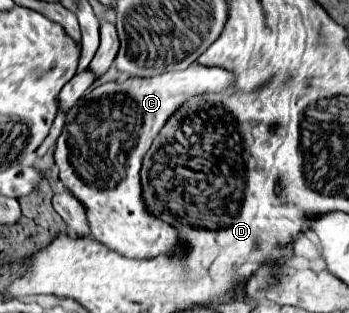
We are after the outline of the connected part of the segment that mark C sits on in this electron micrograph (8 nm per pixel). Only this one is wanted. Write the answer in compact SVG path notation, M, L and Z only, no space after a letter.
M190 65L184 71L172 71L156 77L128 77L126 81L118 83L104 83L94 87L90 93L86 93L76 107L72 107L66 115L64 129L60 133L60 139L56 141L54 151L54 163L58 167L58 179L60 183L86 207L86 219L90 225L90 233L96 241L104 243L106 247L118 251L124 257L130 259L150 259L160 253L172 255L182 253L178 231L170 225L164 225L158 217L150 215L142 201L142 187L140 187L140 167L142 167L142 155L150 149L154 137L164 127L168 117L190 97L204 91L216 91L216 93L228 93L232 91L232 73L220 67L202 67L202 65Z

